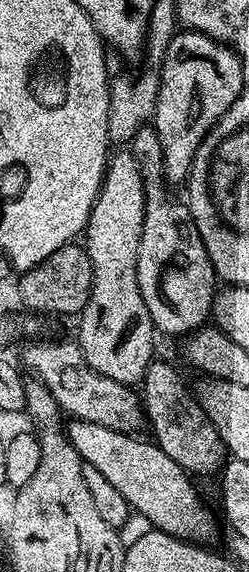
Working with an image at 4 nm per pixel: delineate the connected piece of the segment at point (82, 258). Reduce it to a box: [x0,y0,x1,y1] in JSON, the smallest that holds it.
[17,243,94,315]

